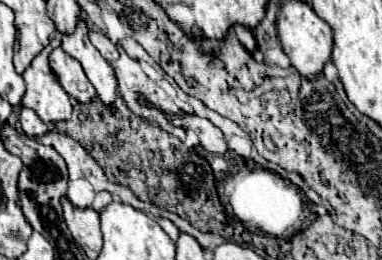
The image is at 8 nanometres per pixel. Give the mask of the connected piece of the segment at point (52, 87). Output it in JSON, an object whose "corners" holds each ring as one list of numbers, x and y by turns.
{"corners":[[56,35,52,45,46,47,46,51,42,51,42,55,38,55,32,65,24,71,26,95,22,99,22,107,32,109,44,123,66,121,72,115,70,95,62,89,48,65,48,55,58,45,60,35]]}

